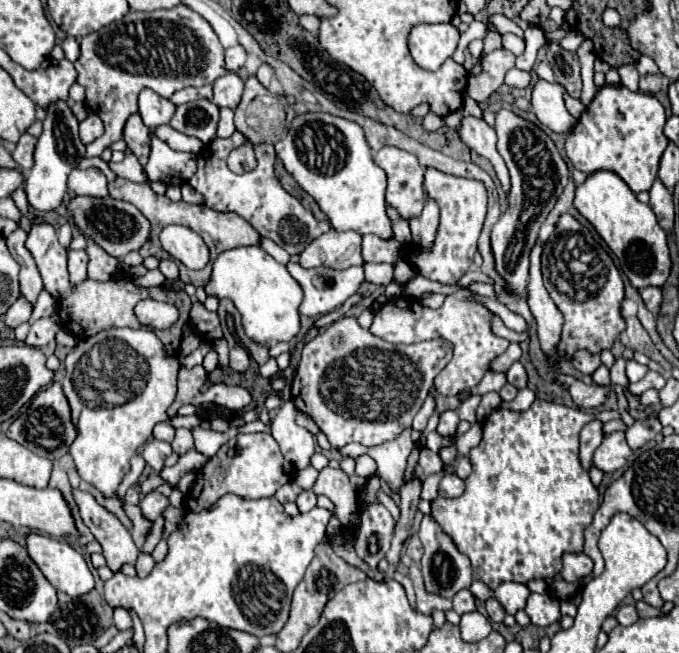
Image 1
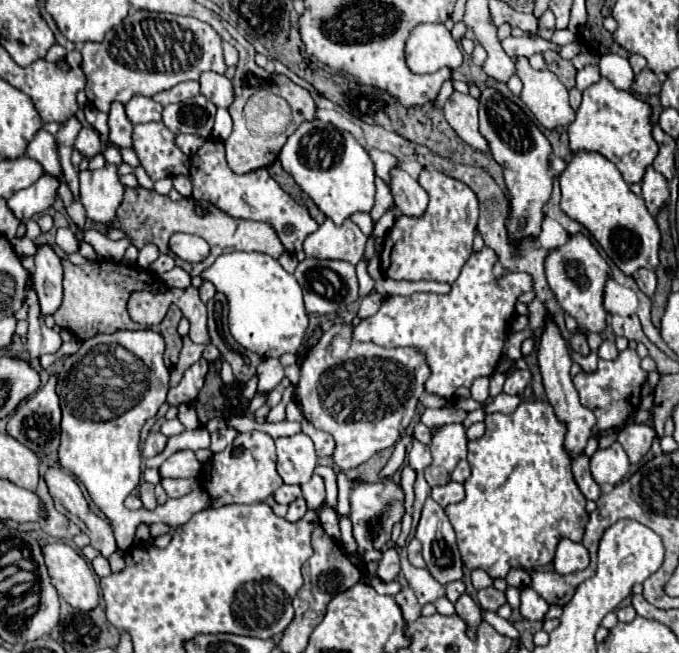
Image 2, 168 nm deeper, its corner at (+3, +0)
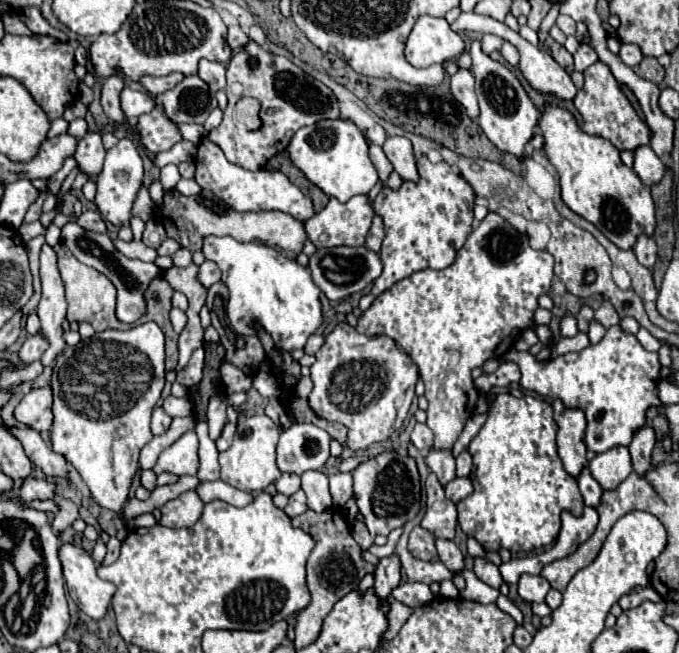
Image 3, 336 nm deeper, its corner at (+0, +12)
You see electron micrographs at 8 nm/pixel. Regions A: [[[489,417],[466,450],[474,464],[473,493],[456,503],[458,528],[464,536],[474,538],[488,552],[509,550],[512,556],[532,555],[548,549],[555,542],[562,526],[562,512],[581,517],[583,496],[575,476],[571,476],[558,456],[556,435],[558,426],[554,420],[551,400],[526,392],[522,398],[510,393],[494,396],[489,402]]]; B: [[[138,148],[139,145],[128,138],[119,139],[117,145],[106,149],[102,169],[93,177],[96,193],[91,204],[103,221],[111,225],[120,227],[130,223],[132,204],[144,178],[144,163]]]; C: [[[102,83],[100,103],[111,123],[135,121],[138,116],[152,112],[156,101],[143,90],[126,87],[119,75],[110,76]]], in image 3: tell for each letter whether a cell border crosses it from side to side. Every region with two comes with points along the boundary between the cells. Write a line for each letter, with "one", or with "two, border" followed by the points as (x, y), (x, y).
A: one
B: one
C: two, border (125, 87), (120, 92), (119, 99), (120, 107), (124, 115), (129, 119)

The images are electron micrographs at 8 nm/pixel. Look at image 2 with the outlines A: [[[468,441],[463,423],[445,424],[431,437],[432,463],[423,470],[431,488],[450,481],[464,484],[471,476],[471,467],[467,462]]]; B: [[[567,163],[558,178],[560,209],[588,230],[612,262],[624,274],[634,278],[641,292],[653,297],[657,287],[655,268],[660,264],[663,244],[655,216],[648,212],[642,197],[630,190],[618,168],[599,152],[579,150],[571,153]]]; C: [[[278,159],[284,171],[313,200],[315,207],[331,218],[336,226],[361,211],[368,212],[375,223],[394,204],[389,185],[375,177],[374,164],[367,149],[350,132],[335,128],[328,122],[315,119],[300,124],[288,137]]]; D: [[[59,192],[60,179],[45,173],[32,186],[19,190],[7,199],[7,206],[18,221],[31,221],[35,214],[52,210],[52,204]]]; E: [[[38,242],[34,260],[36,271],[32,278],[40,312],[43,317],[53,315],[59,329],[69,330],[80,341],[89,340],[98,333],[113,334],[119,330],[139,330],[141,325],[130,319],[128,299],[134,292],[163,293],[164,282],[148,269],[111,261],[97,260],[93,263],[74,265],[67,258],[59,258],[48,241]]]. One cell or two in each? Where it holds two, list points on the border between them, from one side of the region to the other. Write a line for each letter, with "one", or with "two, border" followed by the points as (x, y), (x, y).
A: two, border (466, 459), (462, 458), (454, 466), (450, 474), (451, 480)
B: two, border (654, 270), (640, 267), (631, 275)
C: two, border (375, 177), (374, 201), (369, 212)
D: one
E: two, border (61, 259), (62, 300), (59, 307), (52, 314)

